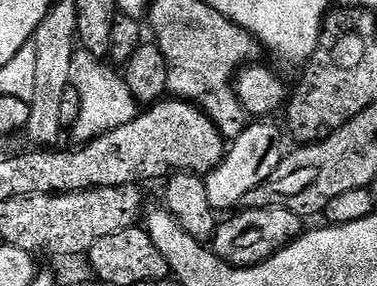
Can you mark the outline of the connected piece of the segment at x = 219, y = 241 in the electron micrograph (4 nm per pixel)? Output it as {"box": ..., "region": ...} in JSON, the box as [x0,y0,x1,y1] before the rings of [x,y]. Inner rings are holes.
{"box":[211,206,303,266],"region":[[[264,206],[254,210],[245,208],[237,213],[232,215],[234,218],[230,222],[222,221],[211,239],[213,253],[234,266],[258,266],[271,255],[284,250],[303,233],[302,215],[289,206]],[[241,212],[242,214],[237,214]]]}

